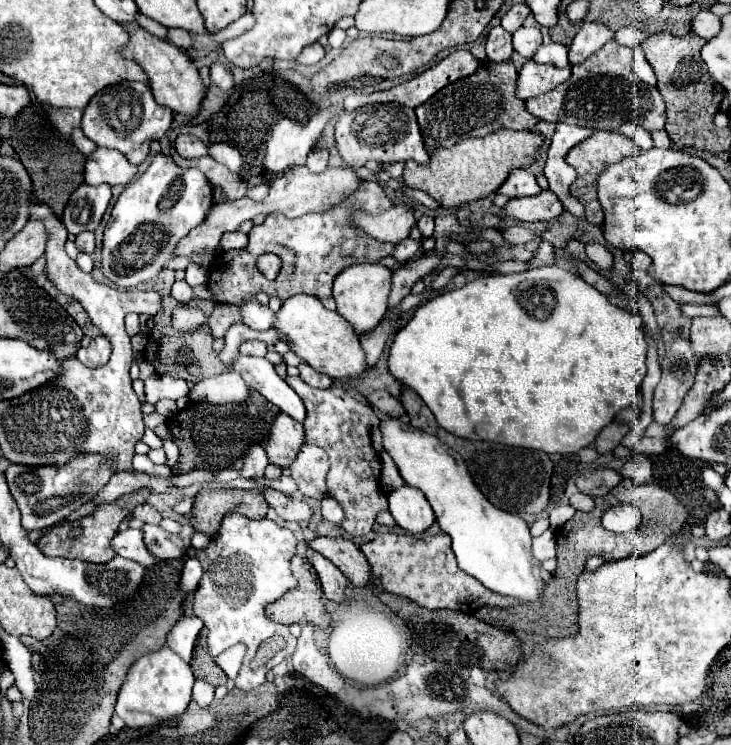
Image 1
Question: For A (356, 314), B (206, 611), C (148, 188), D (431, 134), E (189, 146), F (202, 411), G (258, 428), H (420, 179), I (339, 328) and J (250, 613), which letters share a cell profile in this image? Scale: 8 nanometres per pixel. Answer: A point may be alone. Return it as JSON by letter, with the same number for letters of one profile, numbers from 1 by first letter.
{"A":1,"B":2,"C":3,"D":4,"E":5,"F":6,"G":6,"H":7,"I":8,"J":2}

